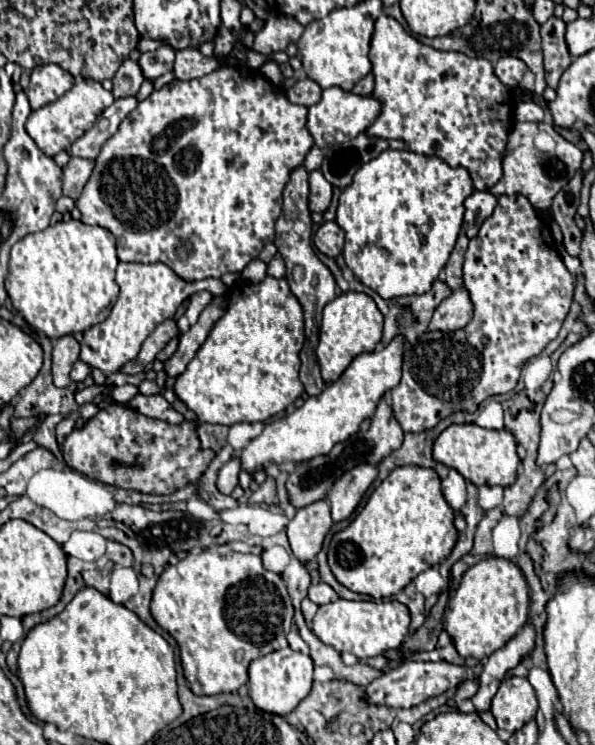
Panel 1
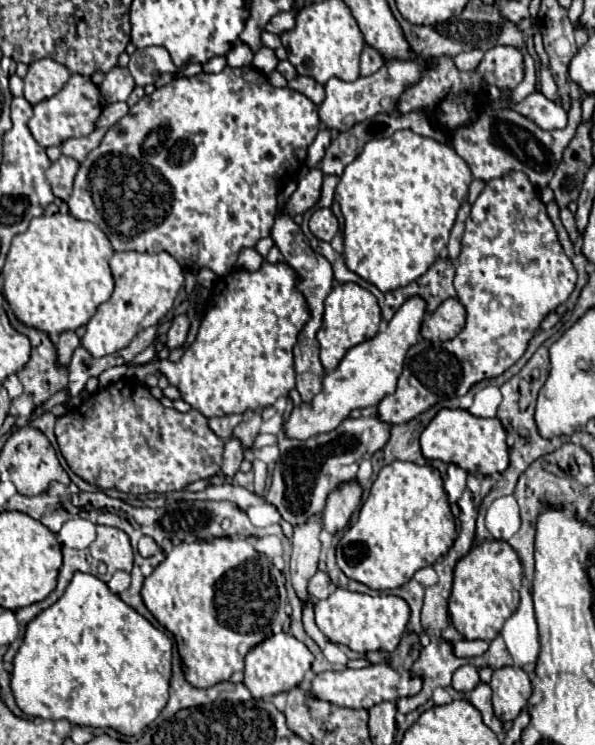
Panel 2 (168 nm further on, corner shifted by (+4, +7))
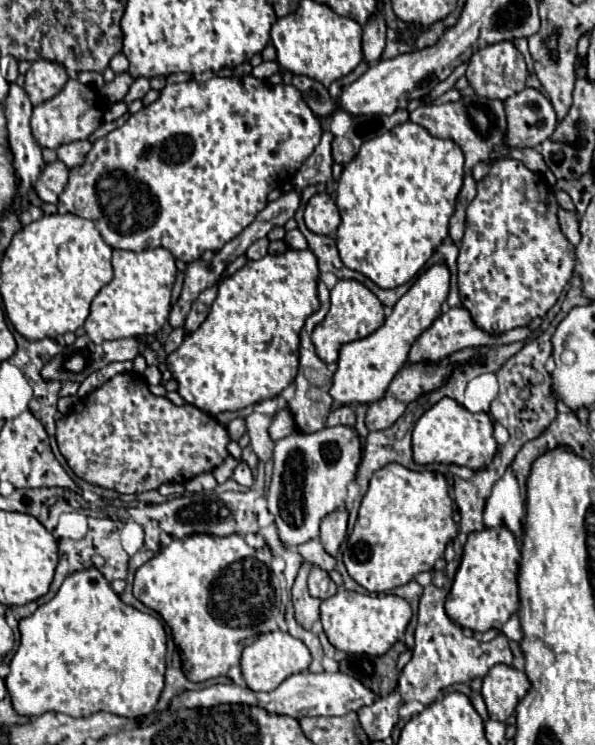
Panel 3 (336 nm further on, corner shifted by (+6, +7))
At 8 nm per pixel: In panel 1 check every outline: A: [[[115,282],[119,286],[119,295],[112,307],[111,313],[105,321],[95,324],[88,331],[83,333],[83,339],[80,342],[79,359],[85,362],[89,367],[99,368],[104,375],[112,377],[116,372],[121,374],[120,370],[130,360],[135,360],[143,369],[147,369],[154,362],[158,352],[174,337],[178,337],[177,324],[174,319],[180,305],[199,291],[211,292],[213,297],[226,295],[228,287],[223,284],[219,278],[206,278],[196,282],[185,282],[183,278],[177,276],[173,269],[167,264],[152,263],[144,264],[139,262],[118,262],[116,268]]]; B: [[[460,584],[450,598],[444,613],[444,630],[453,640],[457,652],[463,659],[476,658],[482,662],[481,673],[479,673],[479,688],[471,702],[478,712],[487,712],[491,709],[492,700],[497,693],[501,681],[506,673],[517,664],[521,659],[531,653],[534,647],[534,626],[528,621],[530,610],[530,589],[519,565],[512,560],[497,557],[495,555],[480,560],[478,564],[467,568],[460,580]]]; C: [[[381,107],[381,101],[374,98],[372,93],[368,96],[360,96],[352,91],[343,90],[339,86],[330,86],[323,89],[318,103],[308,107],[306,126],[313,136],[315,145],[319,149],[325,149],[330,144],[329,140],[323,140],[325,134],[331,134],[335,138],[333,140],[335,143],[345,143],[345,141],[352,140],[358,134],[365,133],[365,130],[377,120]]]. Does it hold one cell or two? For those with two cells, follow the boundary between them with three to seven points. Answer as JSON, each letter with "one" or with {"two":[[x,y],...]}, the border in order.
{"A":{"two":[[173,319],[166,318],[161,321],[146,336],[141,342],[135,359]]},"B":{"two":[[528,621],[499,649],[496,649],[482,662]]},"C":"one"}

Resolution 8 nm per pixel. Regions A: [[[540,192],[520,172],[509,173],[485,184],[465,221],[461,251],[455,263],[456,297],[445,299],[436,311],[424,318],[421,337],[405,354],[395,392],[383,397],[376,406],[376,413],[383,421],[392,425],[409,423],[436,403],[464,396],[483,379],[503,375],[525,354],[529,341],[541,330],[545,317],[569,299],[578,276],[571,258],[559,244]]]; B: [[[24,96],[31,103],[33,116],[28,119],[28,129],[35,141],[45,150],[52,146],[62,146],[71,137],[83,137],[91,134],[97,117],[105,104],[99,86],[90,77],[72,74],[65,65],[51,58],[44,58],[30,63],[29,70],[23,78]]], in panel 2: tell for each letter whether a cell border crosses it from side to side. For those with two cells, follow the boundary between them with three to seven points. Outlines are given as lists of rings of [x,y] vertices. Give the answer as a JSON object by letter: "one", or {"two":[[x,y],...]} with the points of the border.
{"A":{"two":[[456,296],[466,311],[465,322],[456,335],[446,340],[437,341],[421,337]]},"B":{"two":[[71,73],[67,82],[56,93],[32,106]]}}

